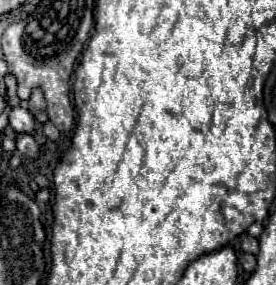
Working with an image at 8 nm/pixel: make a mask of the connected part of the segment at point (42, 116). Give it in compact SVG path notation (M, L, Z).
M33 88L31 92L31 98L29 98L29 112L43 124L47 122L47 112L45 112L47 104L45 104L45 98L43 98L43 92L41 88Z

